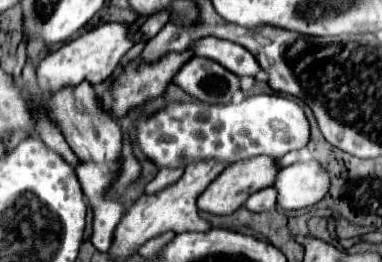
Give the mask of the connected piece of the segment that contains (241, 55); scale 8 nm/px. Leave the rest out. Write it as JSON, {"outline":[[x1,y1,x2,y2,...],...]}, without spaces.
{"outline":[[207,36,193,42,193,50,197,56,217,60,221,66,225,66,229,72,237,76,255,76,261,70,255,56,249,54,249,50,229,40]]}

